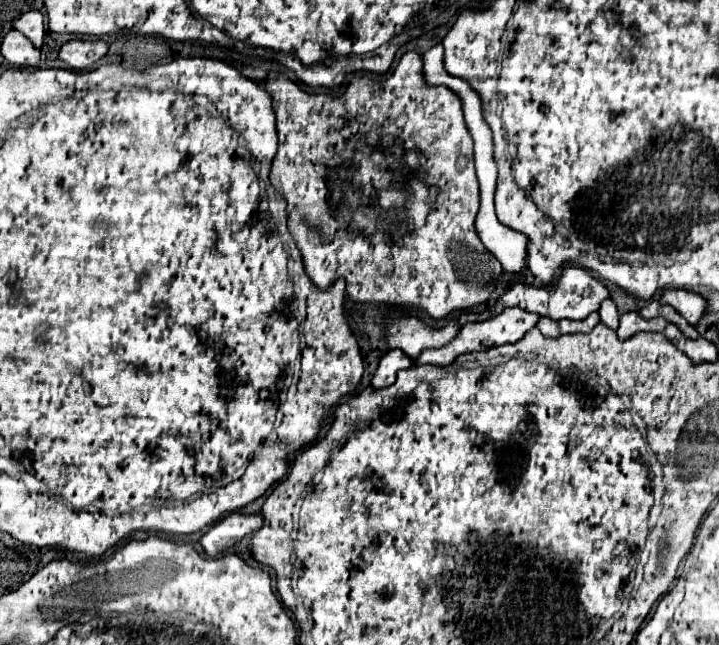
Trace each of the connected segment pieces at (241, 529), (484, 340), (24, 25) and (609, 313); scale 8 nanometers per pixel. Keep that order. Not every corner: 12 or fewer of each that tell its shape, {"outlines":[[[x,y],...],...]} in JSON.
{"outlines":[[[231,513],[217,521],[201,547],[215,557],[261,527],[261,515]],[[507,309],[467,323],[423,351],[415,365],[451,365],[457,355],[519,341],[539,315]],[[23,13],[13,29],[31,39],[39,49],[43,43],[43,15]],[[611,299],[601,303],[599,315],[609,329],[617,329],[619,313]]]}

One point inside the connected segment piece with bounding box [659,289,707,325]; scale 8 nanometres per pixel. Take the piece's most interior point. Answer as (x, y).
(692, 306)

